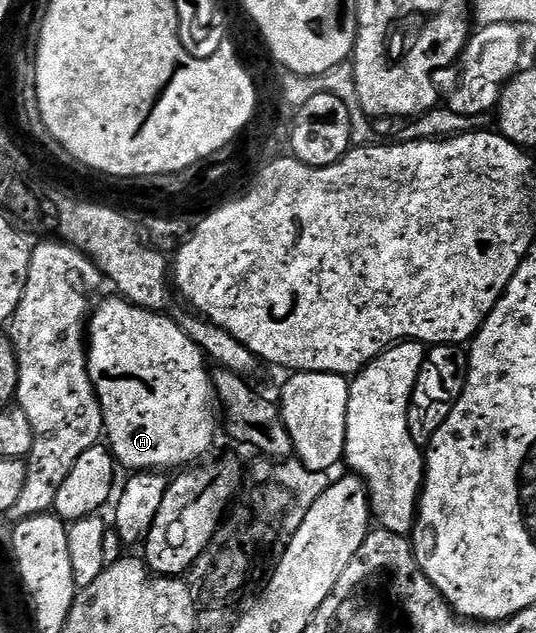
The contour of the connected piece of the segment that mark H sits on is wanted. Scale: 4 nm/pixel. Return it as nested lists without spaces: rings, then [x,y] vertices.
[[[122,297],[114,298],[105,300],[100,307],[98,304],[92,310],[89,316],[89,346],[87,348],[87,372],[91,374],[91,384],[95,387],[95,396],[99,399],[99,404],[103,410],[106,446],[115,456],[115,462],[120,468],[132,467],[130,470],[135,473],[167,473],[170,472],[170,467],[183,469],[188,465],[198,464],[202,460],[199,458],[215,443],[215,427],[217,431],[215,386],[211,384],[208,360],[201,348],[172,321],[170,315],[158,311],[147,311],[144,307],[135,307]]]

